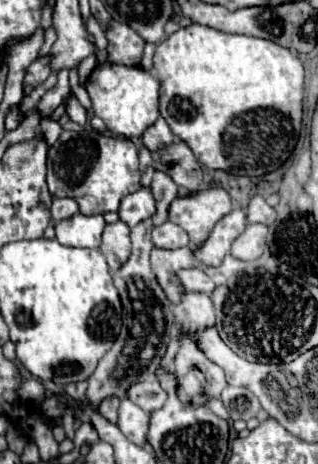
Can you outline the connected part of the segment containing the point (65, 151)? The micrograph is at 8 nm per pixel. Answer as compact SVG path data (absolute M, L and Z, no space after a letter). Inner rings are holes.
M64 130L48 150L46 184L52 196L78 200L84 216L118 212L122 198L142 188L138 150L128 138L112 138L94 130Z

